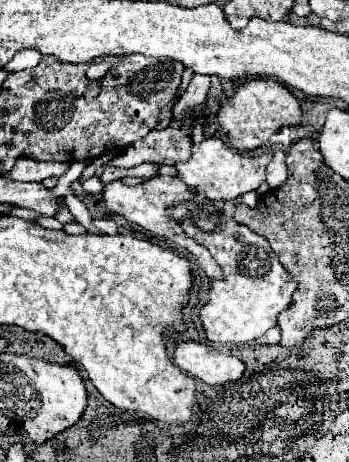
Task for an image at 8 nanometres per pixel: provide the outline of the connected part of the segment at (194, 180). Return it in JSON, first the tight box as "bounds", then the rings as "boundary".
{"bounds":[176,137,272,201],"boundary":[[[208,137],[202,143],[192,143],[192,155],[188,161],[176,163],[178,179],[182,179],[190,189],[196,193],[218,201],[218,199],[236,199],[248,191],[256,191],[258,185],[264,181],[266,165],[272,159],[272,153],[262,153],[258,157],[244,157],[236,149],[228,147],[222,139],[218,137]]]}

